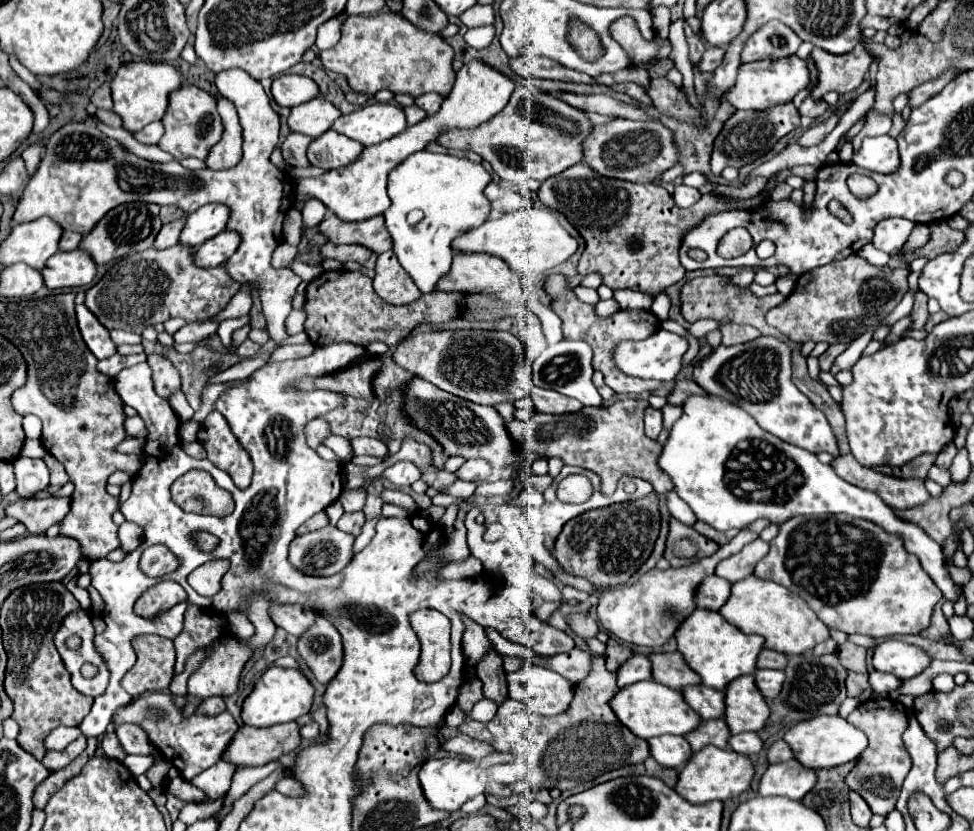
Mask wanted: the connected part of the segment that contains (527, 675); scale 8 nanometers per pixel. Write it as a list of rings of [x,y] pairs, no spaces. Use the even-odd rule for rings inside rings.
[[[525,665],[517,673],[509,673],[507,685],[511,699],[525,703],[539,715],[559,715],[573,699],[571,681],[537,665]]]

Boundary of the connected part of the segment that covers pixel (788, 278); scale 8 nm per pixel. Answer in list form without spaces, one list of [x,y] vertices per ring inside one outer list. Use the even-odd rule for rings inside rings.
[[[791,273],[791,275],[785,275],[785,277],[779,277],[777,283],[775,283],[775,285],[777,285],[777,291],[779,291],[783,297],[787,297],[787,295],[791,293],[791,289],[795,287],[795,279],[797,279],[797,275],[793,275],[793,273]]]

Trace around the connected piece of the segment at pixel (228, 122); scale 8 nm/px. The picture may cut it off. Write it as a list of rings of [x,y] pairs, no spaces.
[[[213,95],[217,101],[217,111],[223,119],[223,137],[221,141],[211,149],[209,157],[205,159],[209,169],[231,169],[241,161],[241,125],[235,111],[235,105],[231,105],[229,99],[223,95]]]

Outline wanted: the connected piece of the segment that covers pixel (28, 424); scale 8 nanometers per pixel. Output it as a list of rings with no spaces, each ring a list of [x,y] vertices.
[[[25,415],[23,417],[23,429],[27,437],[41,437],[41,421],[35,415]]]

